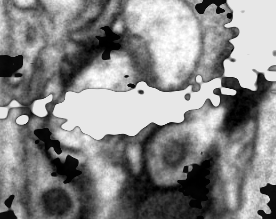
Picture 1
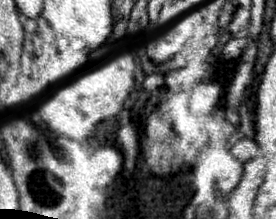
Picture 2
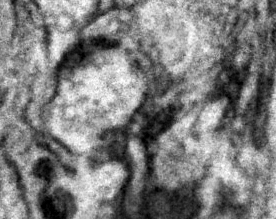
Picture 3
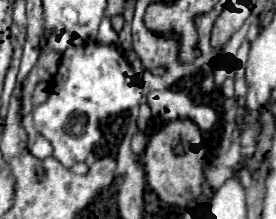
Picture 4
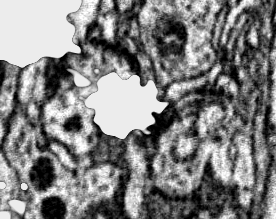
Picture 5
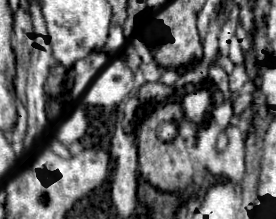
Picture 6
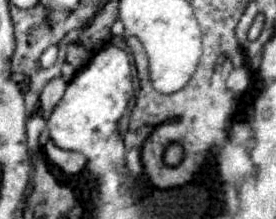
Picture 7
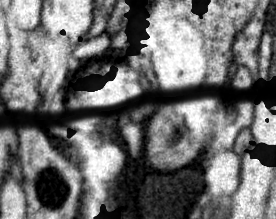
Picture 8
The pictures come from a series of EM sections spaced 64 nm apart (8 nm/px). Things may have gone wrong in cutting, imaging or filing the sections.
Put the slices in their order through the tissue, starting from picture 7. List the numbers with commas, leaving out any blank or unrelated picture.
7, 1, 8, 2, 3, 5, 6, 4

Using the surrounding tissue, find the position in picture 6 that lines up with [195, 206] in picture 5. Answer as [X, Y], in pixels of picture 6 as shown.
[187, 197]

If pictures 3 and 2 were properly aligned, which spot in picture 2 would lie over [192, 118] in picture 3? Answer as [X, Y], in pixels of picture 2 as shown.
[180, 98]

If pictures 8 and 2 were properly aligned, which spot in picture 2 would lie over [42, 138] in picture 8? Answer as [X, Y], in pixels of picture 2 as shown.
[35, 142]

